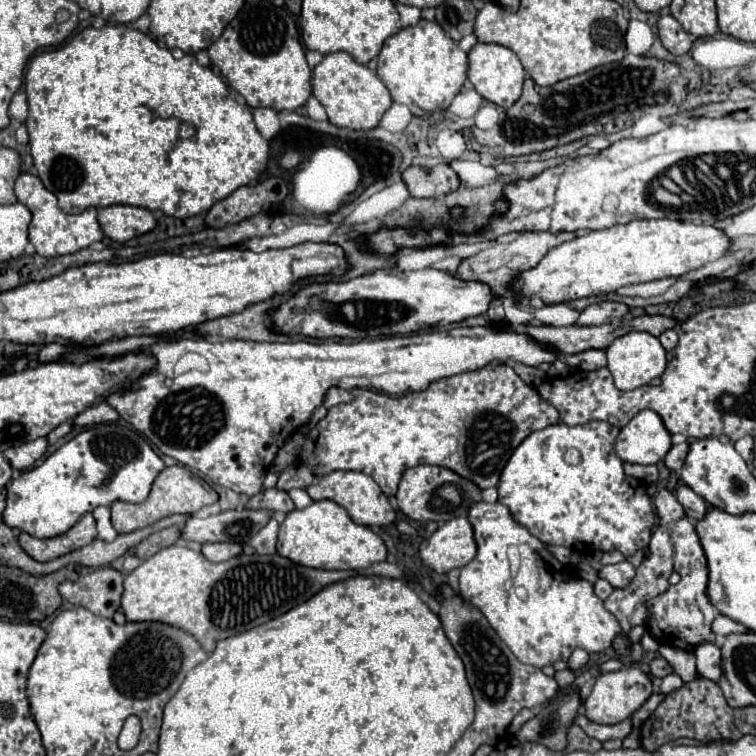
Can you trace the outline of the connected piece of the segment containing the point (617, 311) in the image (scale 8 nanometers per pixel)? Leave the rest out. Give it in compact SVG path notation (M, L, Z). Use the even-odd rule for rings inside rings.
M604 300L604 302L590 304L586 310L582 310L578 324L582 324L582 326L598 326L598 324L606 324L610 320L624 318L628 312L630 312L628 306L622 304L622 302Z

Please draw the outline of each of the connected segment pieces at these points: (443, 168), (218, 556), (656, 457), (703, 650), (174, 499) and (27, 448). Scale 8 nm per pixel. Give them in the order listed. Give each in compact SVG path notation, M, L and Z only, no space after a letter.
M438 164L434 168L416 168L410 166L402 174L410 196L414 198L434 198L458 190L458 174L448 164Z
M202 544L202 556L210 562L224 562L240 554L242 554L240 544Z
M654 410L638 412L618 434L616 454L622 462L658 464L672 448L672 434Z
M702 644L694 650L696 654L696 668L702 678L718 682L720 670L720 648L716 644Z
M180 464L164 468L152 486L150 496L140 504L128 504L128 502L114 502L112 504L112 524L120 534L128 534L140 528L146 528L150 524L156 524L158 520L172 516L172 514L196 514L200 508L214 504L218 500L218 494L202 484L200 478L192 476L192 472Z
M38 438L38 440L32 440L32 442L20 444L16 448L4 450L4 458L10 462L12 468L26 470L46 452L46 446L48 446L46 438Z

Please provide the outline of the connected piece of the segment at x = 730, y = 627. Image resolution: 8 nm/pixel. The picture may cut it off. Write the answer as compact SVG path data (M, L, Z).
M718 614L718 616L716 616L716 620L714 620L712 628L714 628L714 634L720 634L720 636L728 636L728 634L732 634L732 632L740 632L740 634L750 632L750 630L748 630L744 624L734 622L732 618L722 616L722 614Z

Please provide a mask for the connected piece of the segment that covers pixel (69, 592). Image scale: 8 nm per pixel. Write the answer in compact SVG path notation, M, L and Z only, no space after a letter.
M98 568L76 582L62 582L60 594L74 606L84 606L96 616L112 618L120 608L124 576L116 568Z

